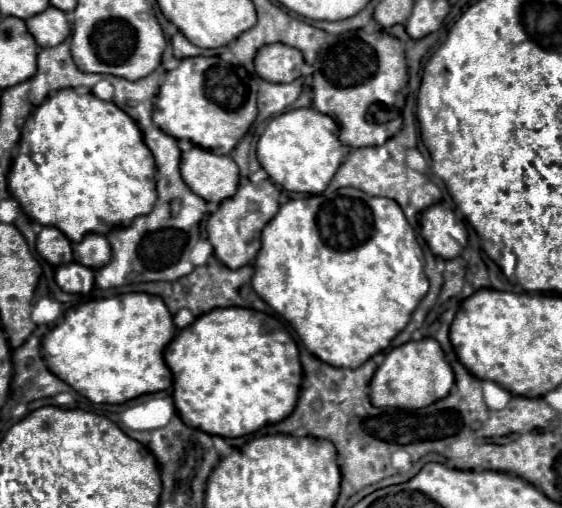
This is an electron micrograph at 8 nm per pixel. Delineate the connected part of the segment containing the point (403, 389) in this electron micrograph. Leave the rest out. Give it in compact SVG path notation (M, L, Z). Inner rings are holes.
M423 338L419 342L405 342L393 348L385 362L377 368L371 380L371 402L375 406L393 408L425 408L449 394L453 386L453 370L445 360L445 354L437 340Z

